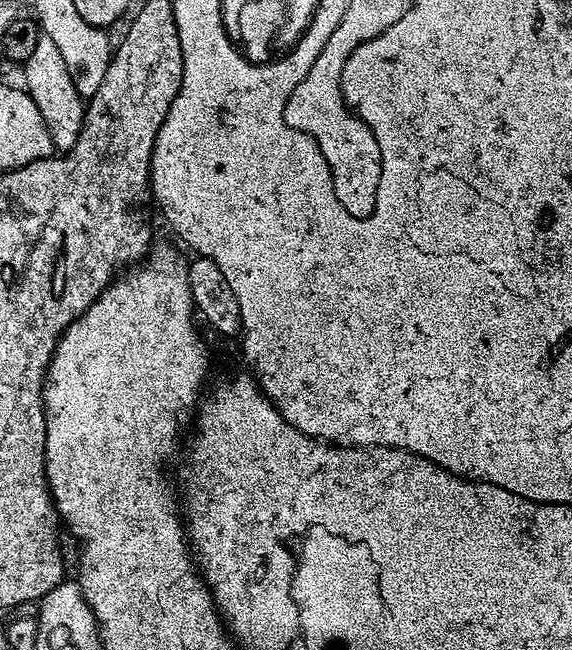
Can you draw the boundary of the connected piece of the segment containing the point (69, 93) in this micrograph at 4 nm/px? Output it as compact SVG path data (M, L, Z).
M46 35L38 38L38 46L34 46L34 54L24 61L23 87L30 98L34 98L34 106L38 106L38 114L42 114L42 122L50 130L52 147L56 150L67 150L78 142L78 134L84 125L85 101L75 88L74 79L70 76L70 70L66 68L65 59L61 51L54 46L54 42Z

